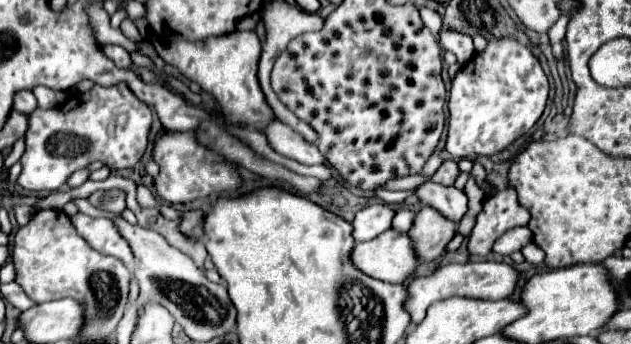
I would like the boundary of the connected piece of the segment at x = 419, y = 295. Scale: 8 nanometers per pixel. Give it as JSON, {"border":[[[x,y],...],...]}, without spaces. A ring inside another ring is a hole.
{"border":[[[472,260],[466,264],[446,264],[442,268],[438,268],[434,274],[430,276],[422,276],[422,278],[414,278],[408,286],[408,294],[410,298],[406,300],[406,310],[412,316],[414,324],[420,324],[426,316],[426,310],[430,304],[450,298],[450,296],[466,296],[466,298],[484,298],[484,300],[502,300],[514,294],[516,284],[518,284],[520,272],[506,264],[506,262],[494,262],[494,260]]]}

